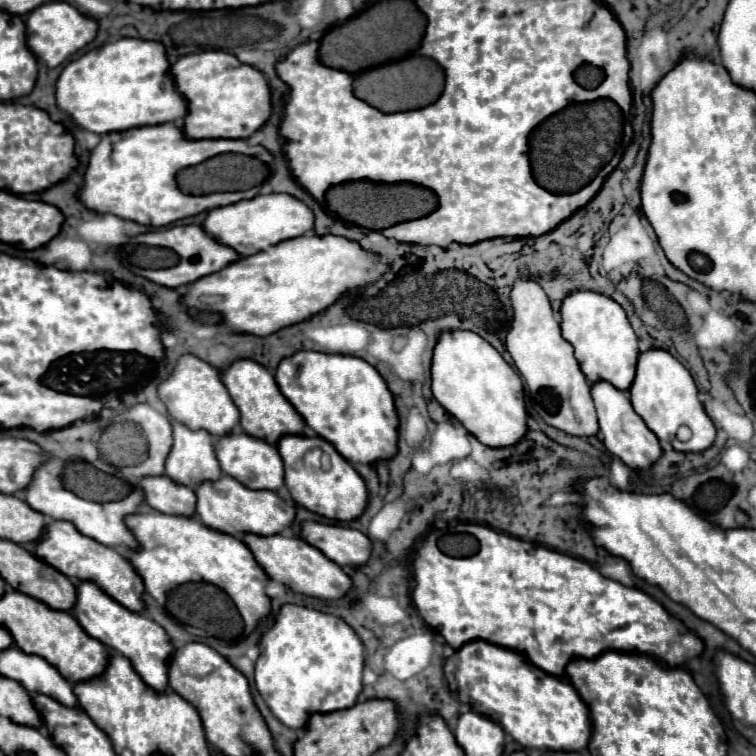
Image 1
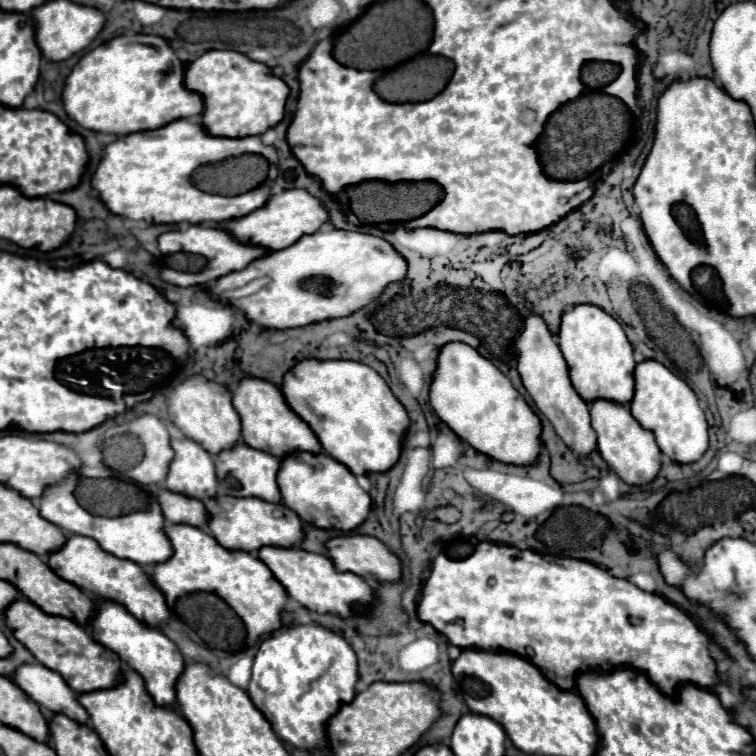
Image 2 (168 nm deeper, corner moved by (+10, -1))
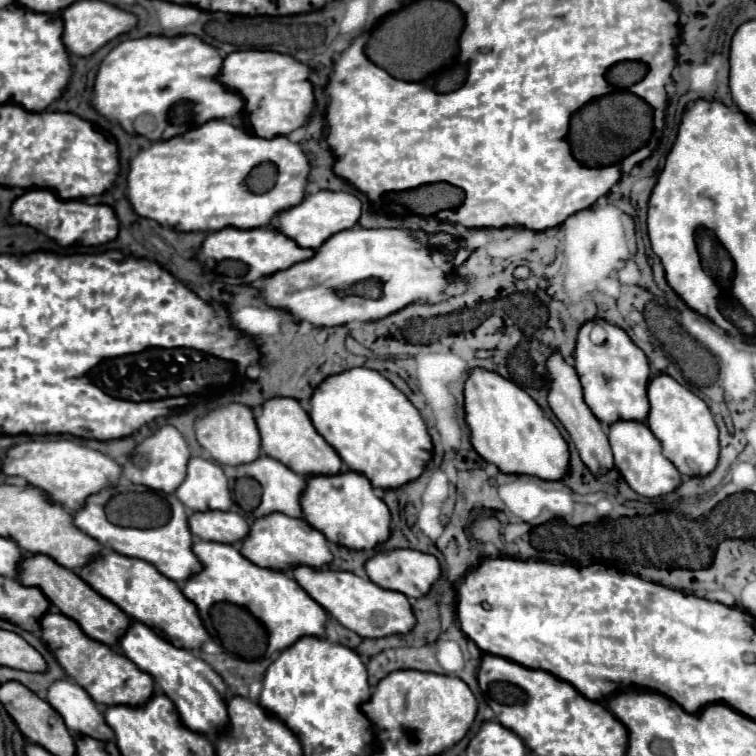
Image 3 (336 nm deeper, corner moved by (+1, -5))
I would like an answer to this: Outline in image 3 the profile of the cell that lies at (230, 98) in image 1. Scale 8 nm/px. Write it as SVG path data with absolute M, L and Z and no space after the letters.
M237 50L225 58L219 80L229 90L241 92L245 98L245 116L253 126L253 132L261 138L275 138L309 122L315 106L313 84L309 82L311 72L309 64L303 64L289 54L271 50Z

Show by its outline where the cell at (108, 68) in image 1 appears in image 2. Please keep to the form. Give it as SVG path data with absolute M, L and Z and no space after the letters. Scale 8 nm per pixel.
M116 36L90 50L72 68L64 82L62 104L66 114L82 128L102 134L132 134L156 130L172 120L200 116L202 98L182 84L184 62L160 36Z

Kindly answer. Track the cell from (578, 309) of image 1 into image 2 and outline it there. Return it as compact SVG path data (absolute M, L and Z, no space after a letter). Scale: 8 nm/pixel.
M578 304L564 310L558 332L558 344L570 370L570 380L576 392L586 400L606 398L618 404L628 404L634 396L634 356L622 326L594 304Z

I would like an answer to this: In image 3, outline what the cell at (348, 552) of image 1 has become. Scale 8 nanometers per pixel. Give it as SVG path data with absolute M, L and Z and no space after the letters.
M391 550L391 552L381 552L373 558L367 560L365 564L367 576L381 588L385 590L393 590L393 592L401 592L409 598L421 598L425 594L429 594L431 586L437 582L437 578L441 576L441 564L433 554L425 554L419 550Z

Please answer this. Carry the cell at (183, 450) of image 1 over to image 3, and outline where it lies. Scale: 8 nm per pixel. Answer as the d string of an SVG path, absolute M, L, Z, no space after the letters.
M199 456L189 460L187 476L183 484L177 488L175 496L191 512L207 512L207 510L225 512L233 504L229 484L221 466Z

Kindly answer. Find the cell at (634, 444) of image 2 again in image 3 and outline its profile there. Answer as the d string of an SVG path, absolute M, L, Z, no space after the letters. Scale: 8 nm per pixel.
M619 420L611 424L609 428L609 442L615 456L615 468L621 472L621 476L627 480L627 484L641 496L657 498L663 494L669 494L679 488L681 474L679 470L663 456L659 440L649 432L649 426L643 422L625 422Z

